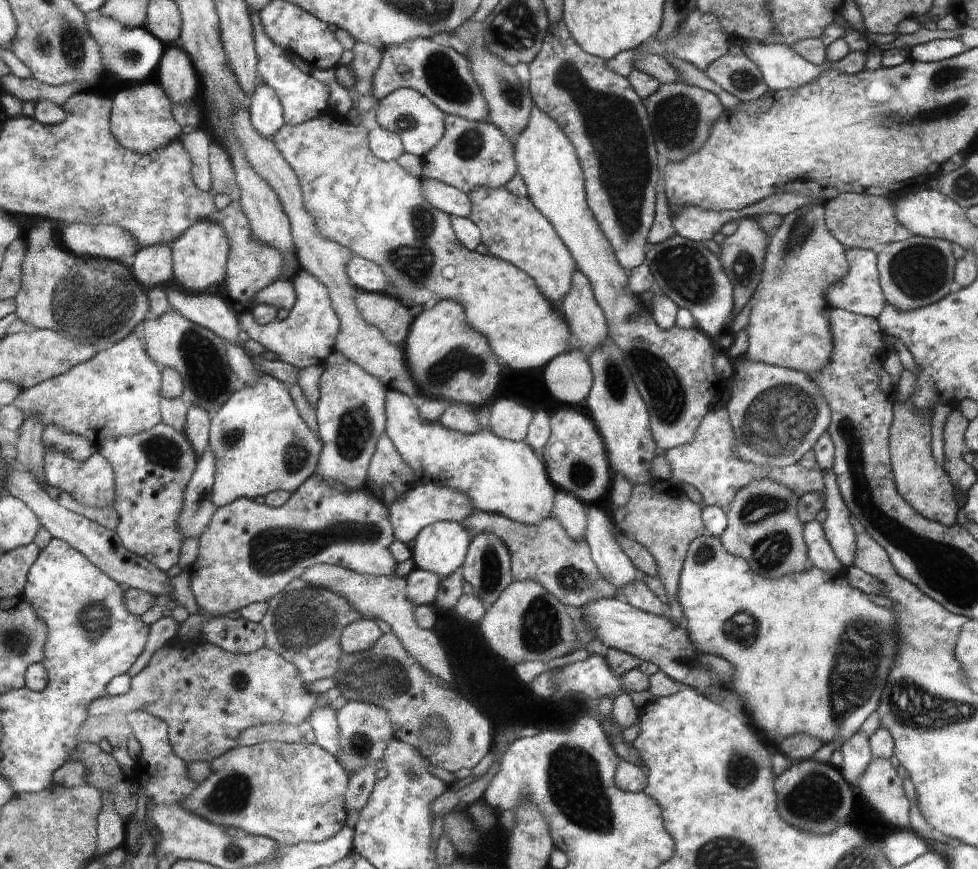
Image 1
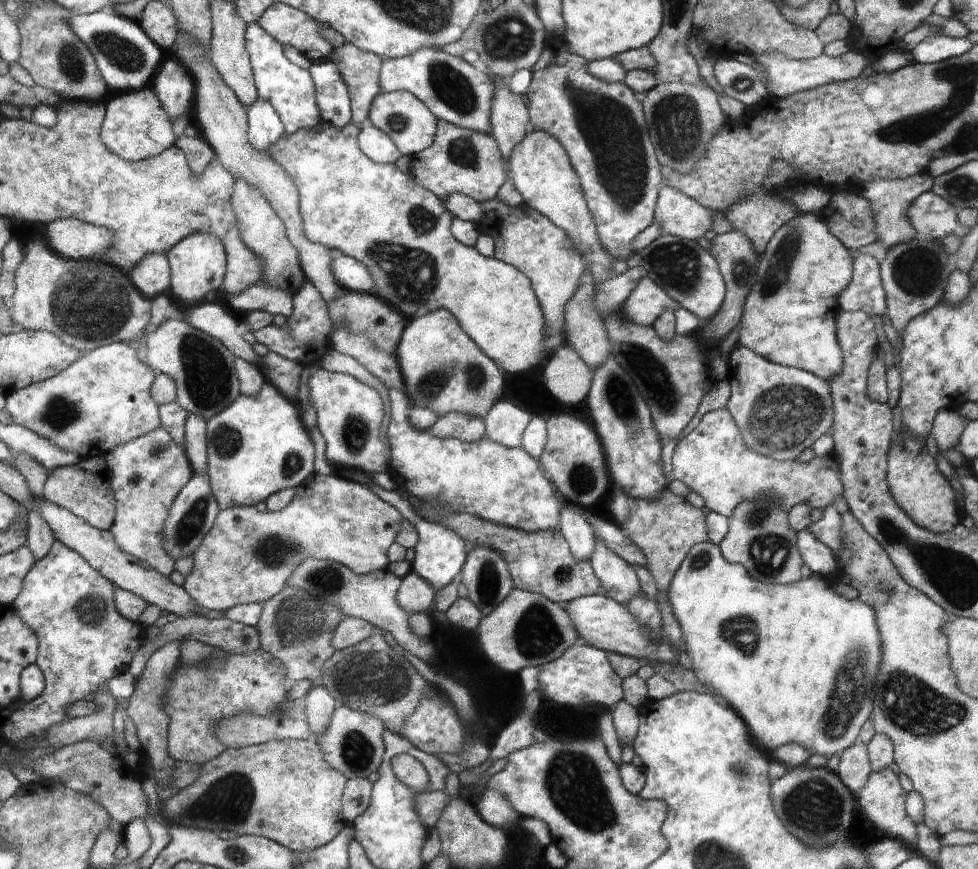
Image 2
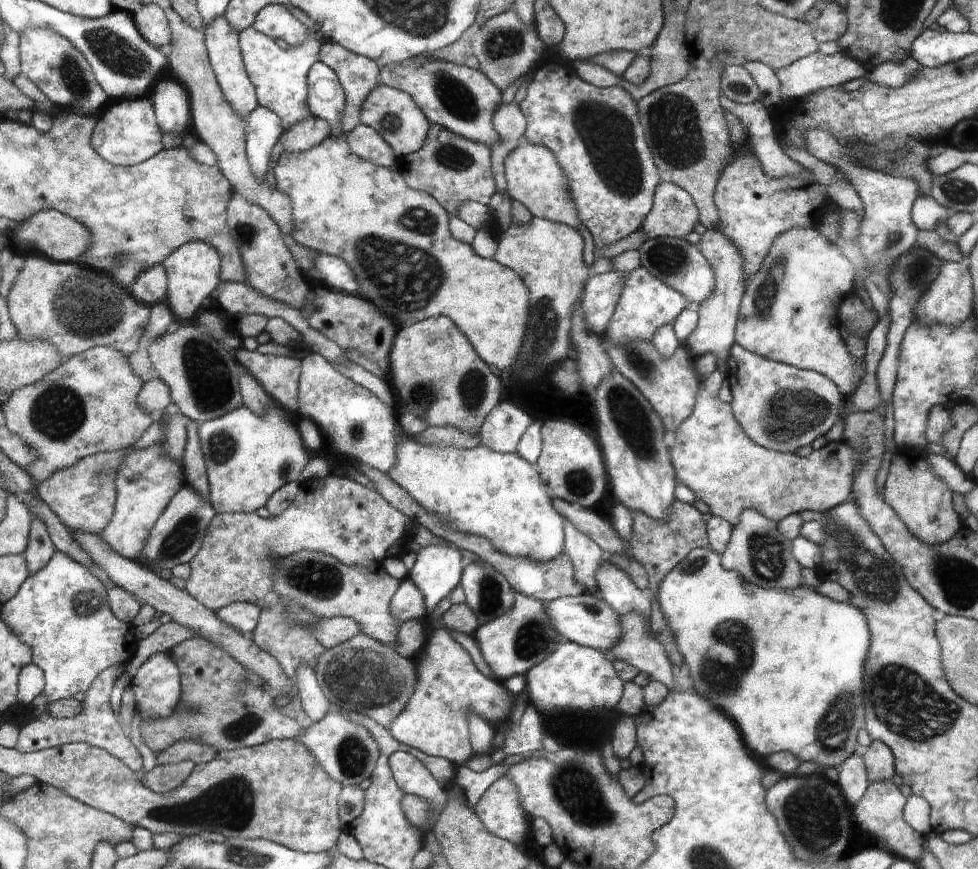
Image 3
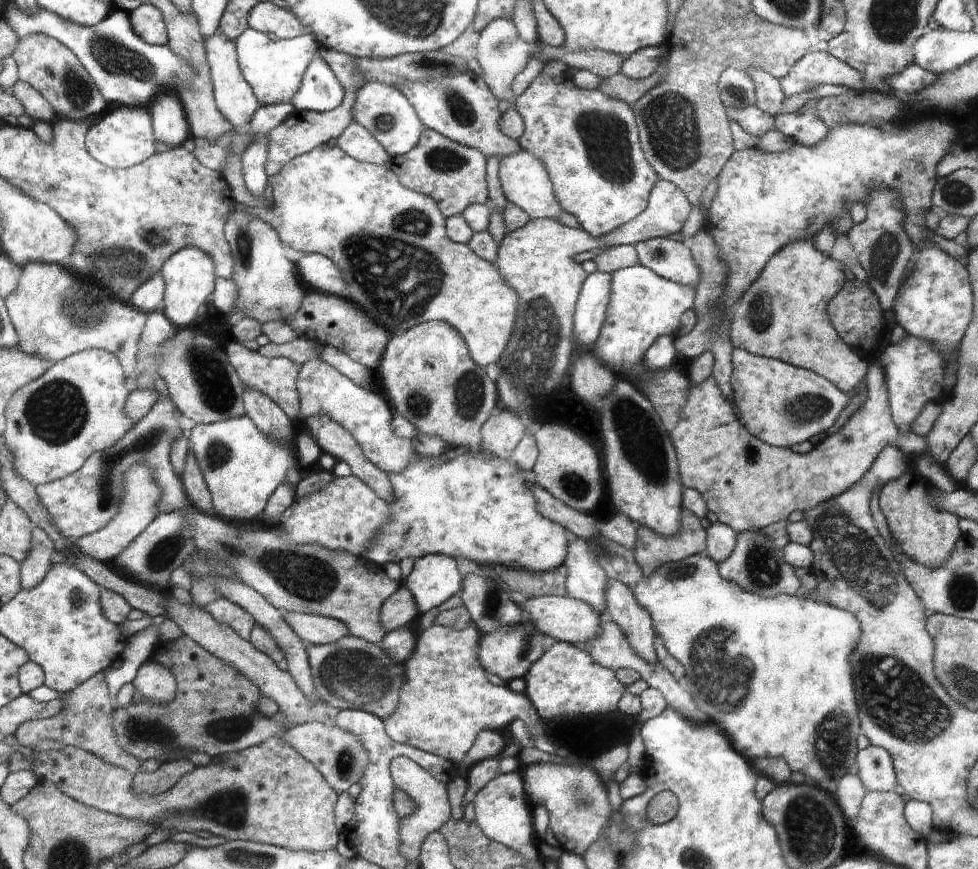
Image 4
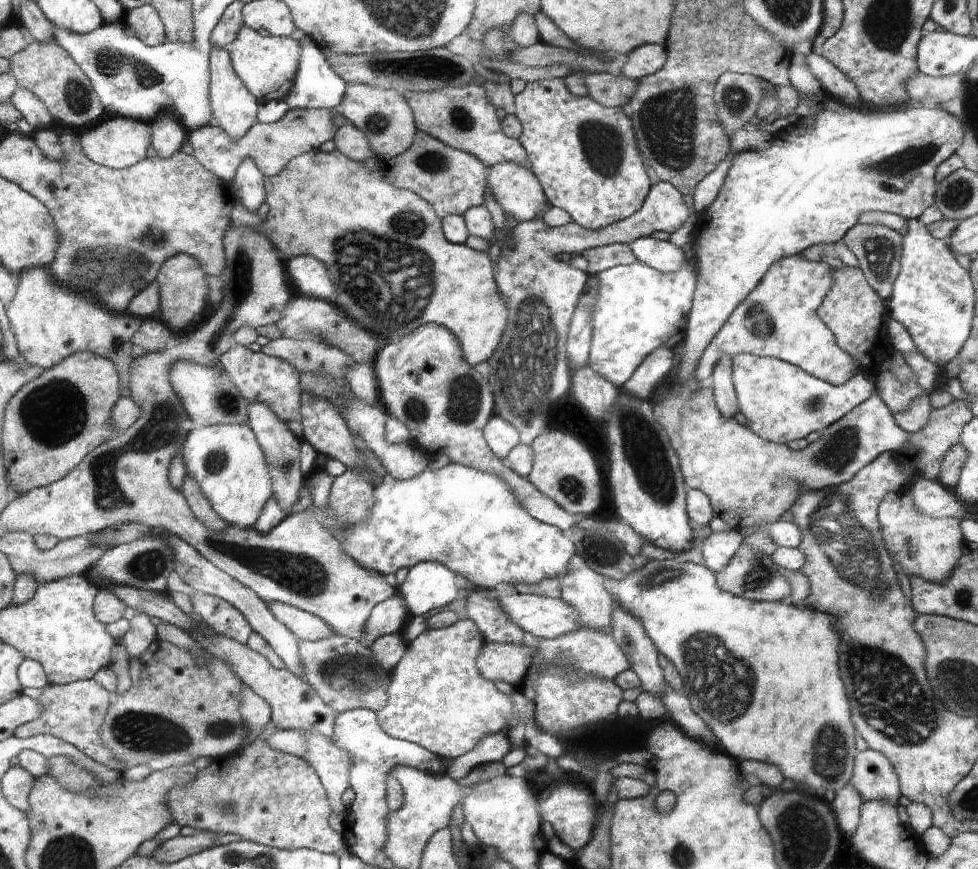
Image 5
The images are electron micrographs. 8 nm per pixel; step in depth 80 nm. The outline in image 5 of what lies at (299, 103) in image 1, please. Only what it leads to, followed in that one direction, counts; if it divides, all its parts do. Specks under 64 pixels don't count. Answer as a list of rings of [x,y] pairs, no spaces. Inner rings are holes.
[[[242,26],[236,40],[227,44],[232,67],[248,91],[258,101],[284,101],[293,87],[301,59],[301,42],[292,37],[262,36],[250,27]]]

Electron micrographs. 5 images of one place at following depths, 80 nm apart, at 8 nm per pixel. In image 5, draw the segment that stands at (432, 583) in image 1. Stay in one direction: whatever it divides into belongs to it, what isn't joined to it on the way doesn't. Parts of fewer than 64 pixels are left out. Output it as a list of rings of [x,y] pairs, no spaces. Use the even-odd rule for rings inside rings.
[[[396,594],[391,596],[390,599],[383,600],[371,612],[371,616],[365,625],[365,638],[360,642],[370,646],[372,642],[381,636],[401,633],[408,621],[406,618],[408,615],[410,615],[409,608],[405,605],[405,600],[402,595]]]

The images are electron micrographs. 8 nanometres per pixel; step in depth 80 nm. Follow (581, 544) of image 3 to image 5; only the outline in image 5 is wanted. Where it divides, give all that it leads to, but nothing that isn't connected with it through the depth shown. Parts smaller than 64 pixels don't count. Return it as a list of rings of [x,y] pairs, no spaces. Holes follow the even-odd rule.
[[[575,553],[571,556],[570,568],[562,580],[561,598],[577,608],[583,627],[610,631],[612,601],[606,590],[605,577],[593,571],[583,558]]]

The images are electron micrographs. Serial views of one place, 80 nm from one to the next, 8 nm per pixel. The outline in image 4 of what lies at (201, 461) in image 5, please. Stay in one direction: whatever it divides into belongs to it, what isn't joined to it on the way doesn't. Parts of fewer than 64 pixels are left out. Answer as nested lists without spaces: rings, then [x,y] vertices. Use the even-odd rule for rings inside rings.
[[[246,414],[215,423],[196,423],[187,436],[189,450],[194,453],[211,492],[214,516],[227,522],[259,519],[268,499],[287,480],[289,471],[301,466],[295,439],[292,443],[271,439]]]

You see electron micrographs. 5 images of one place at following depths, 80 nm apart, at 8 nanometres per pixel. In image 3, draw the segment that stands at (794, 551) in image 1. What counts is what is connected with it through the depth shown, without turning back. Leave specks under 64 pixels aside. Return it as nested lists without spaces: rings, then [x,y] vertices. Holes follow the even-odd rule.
[[[742,510],[738,524],[731,527],[729,543],[720,555],[725,569],[738,571],[750,584],[782,591],[796,590],[804,584],[802,567],[792,556],[792,541],[785,534],[776,532],[771,518],[759,510]]]

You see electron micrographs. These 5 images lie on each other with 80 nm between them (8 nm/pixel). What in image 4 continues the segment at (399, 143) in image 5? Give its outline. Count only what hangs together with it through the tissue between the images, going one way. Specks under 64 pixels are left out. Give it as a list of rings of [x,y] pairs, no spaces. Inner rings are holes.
[[[368,80],[361,87],[353,106],[353,120],[368,129],[375,139],[392,157],[402,156],[416,146],[422,131],[425,129],[414,105],[398,88],[387,84]]]

